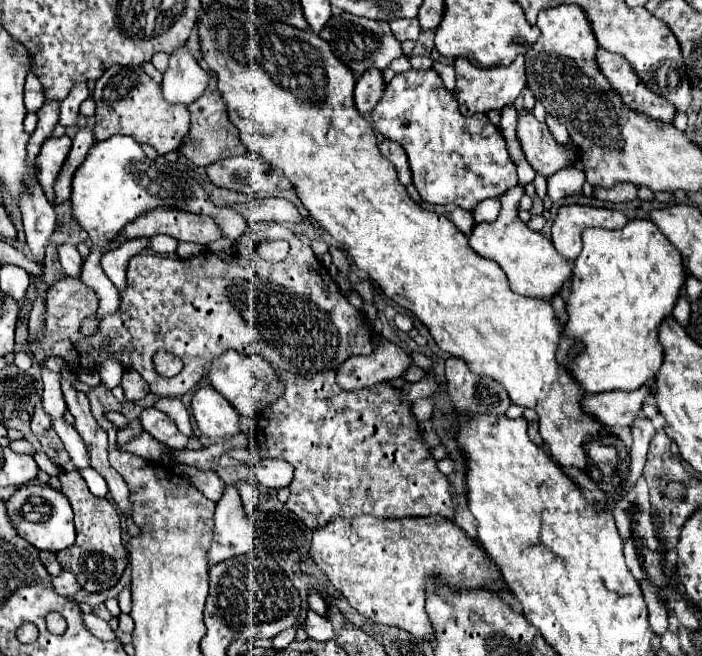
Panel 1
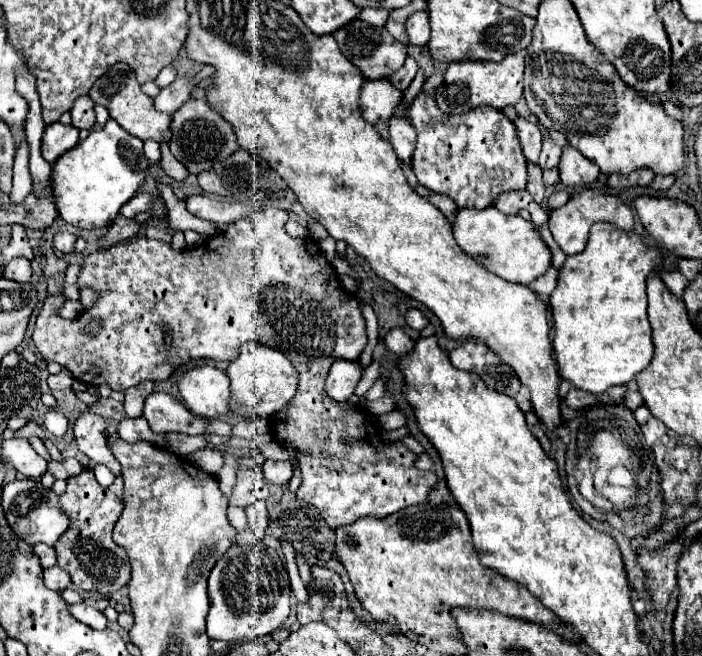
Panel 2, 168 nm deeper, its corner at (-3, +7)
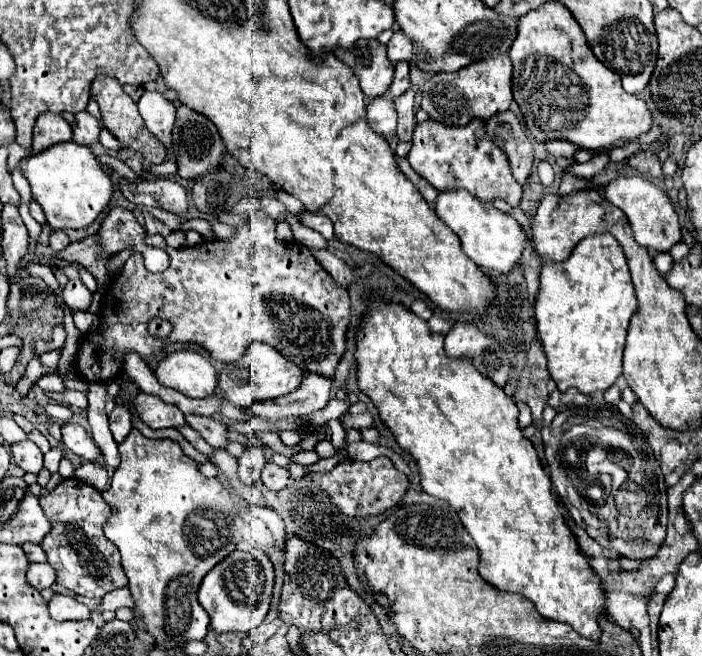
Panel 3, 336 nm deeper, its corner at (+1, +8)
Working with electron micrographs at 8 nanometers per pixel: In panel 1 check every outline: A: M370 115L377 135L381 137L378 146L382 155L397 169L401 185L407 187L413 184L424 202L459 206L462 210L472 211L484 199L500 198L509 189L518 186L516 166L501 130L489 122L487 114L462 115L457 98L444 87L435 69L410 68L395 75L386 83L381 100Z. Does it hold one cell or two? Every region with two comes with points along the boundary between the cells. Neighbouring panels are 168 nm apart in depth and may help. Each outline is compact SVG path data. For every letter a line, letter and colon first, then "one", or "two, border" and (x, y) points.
A: two, border (381, 139), (384, 137), (390, 138), (402, 148), (407, 157), (413, 183)

